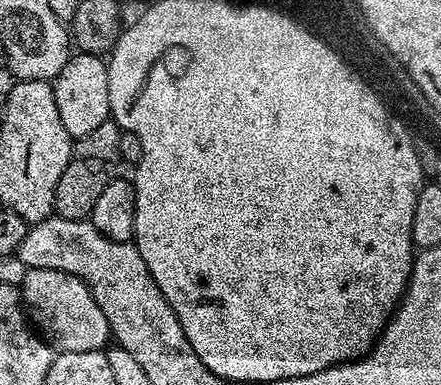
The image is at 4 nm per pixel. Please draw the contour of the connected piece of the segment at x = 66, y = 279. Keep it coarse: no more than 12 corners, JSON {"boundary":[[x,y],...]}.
{"boundary":[[25,269],[26,317],[53,351],[94,352],[110,331],[88,285]]}

